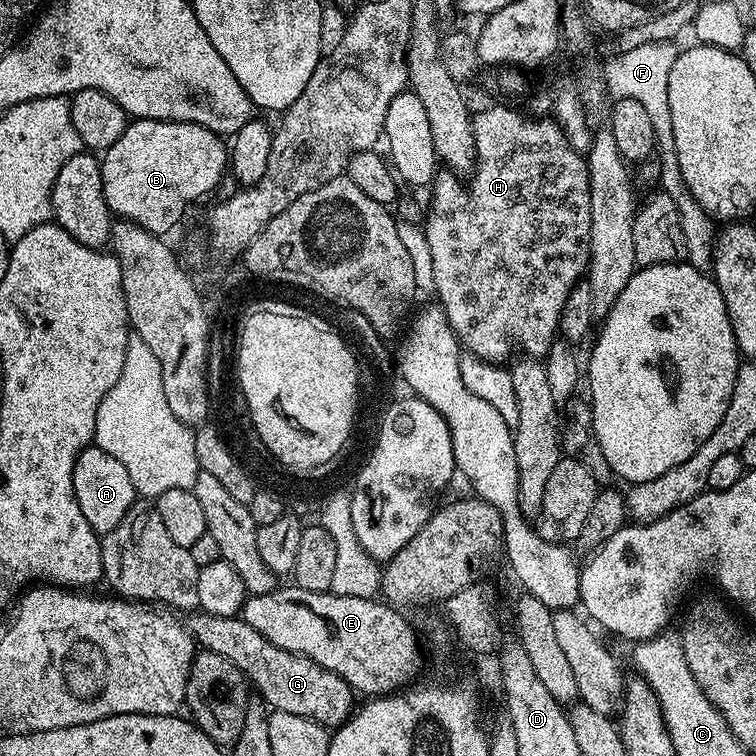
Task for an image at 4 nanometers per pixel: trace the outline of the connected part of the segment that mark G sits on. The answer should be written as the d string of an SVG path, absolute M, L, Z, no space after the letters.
M193 610L187 613L186 627L193 640L203 651L222 654L222 658L230 658L230 662L234 662L234 666L238 666L238 670L242 670L248 677L255 693L268 703L272 712L285 711L286 714L301 715L302 718L312 719L325 726L345 724L349 716L352 715L354 690L341 676L318 666L318 662L314 662L302 654L284 650L282 646L274 646L274 642L270 642L270 638L262 638L262 634L258 634L258 630L254 630L254 626L247 624L243 618L219 616L218 614Z

